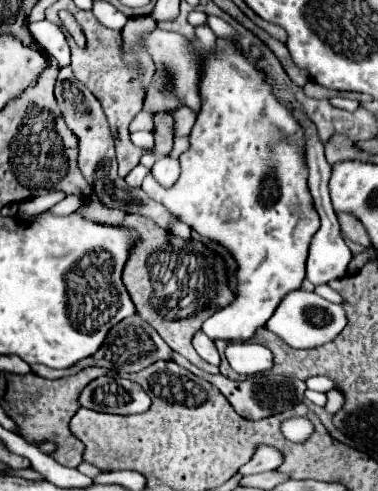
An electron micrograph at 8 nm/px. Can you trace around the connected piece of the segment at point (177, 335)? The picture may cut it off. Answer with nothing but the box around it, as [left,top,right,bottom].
[102,211,234,373]

